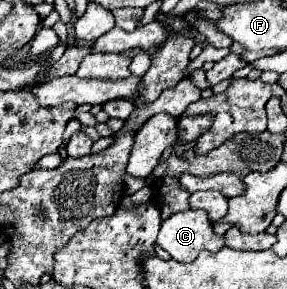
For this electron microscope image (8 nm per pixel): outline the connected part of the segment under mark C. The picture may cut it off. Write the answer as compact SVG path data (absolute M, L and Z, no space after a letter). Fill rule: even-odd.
M184 210L162 222L156 244L162 246L174 260L190 263L202 250L220 250L224 246L224 238L214 234L204 210Z

